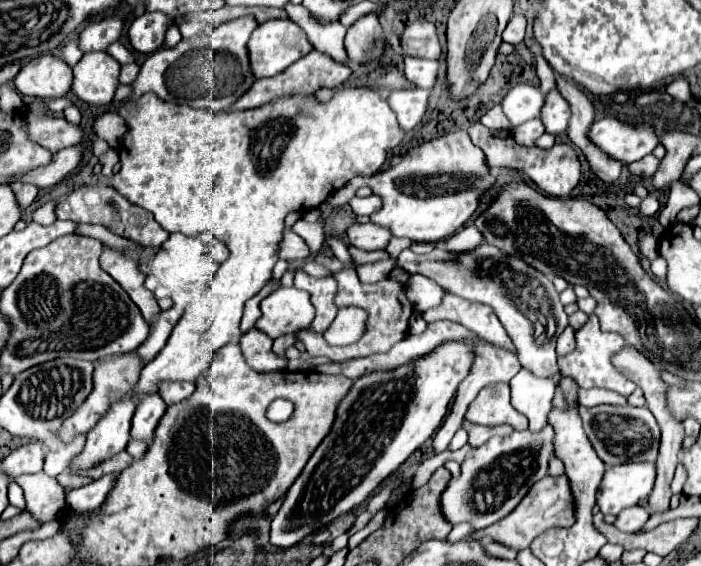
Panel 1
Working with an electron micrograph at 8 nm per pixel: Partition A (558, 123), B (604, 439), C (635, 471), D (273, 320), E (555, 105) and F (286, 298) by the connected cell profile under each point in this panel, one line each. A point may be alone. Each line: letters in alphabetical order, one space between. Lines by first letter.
A E
B
C
D F

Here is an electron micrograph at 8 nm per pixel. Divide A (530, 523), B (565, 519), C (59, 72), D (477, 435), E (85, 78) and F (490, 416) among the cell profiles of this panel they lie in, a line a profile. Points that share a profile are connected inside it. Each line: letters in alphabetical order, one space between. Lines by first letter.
A B
C
D
E
F

